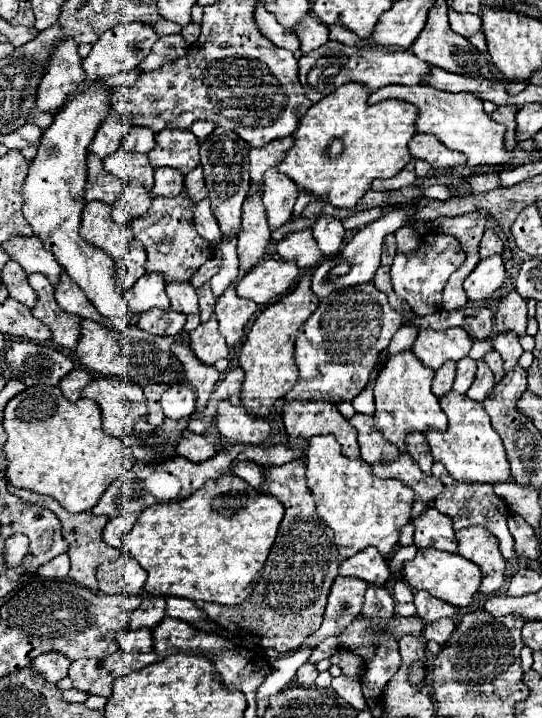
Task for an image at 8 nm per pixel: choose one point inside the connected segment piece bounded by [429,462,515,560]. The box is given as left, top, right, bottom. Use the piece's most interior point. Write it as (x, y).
(489, 511)

